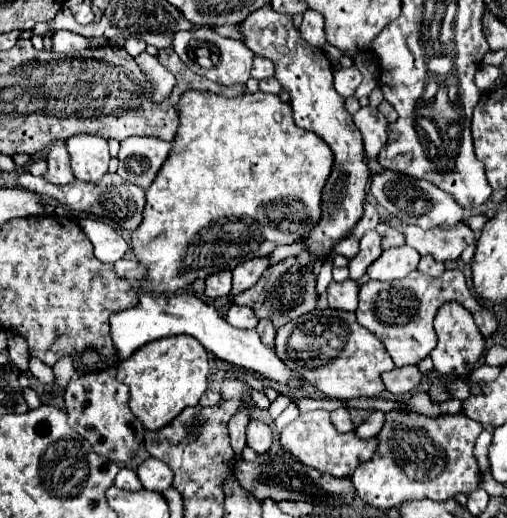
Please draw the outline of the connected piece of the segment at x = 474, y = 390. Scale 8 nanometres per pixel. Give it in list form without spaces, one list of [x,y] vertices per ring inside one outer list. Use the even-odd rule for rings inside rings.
[[[444,305],[444,309],[440,309],[440,313],[436,315],[434,327],[438,333],[438,345],[430,353],[430,357],[434,361],[434,369],[440,375],[454,375],[454,377],[466,381],[470,385],[470,393],[478,395],[480,385],[470,381],[470,371],[472,371],[474,363],[482,357],[486,343],[484,343],[482,333],[476,329],[476,323],[472,321],[472,315],[462,305]]]

